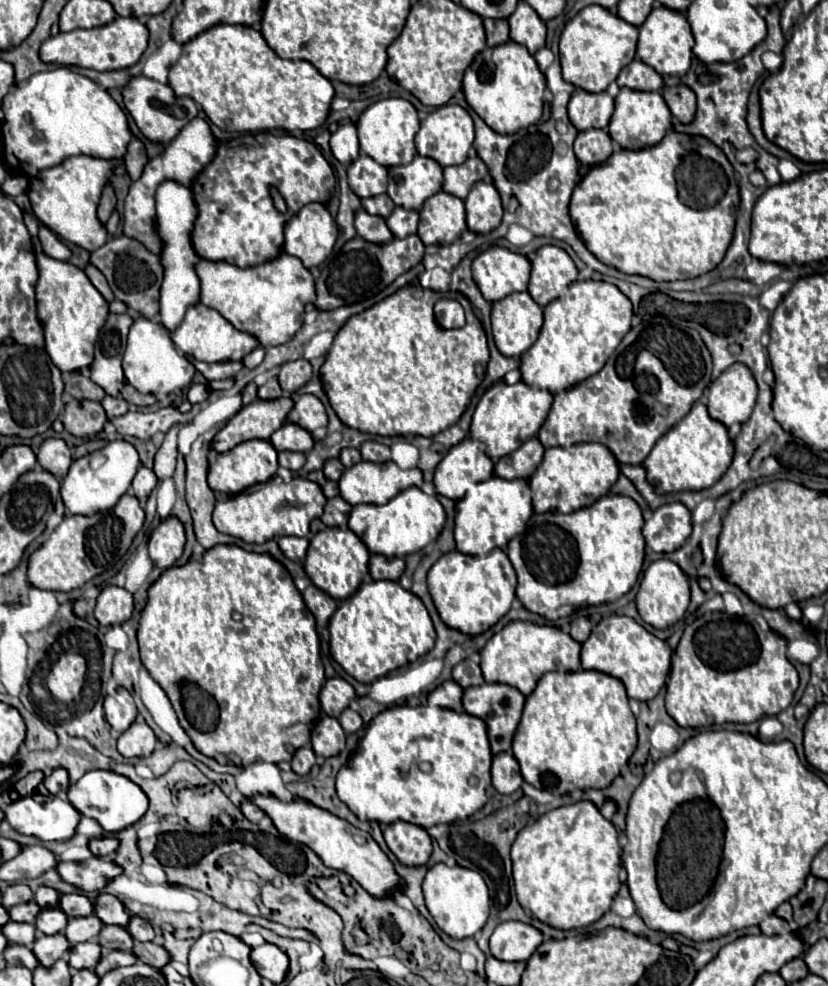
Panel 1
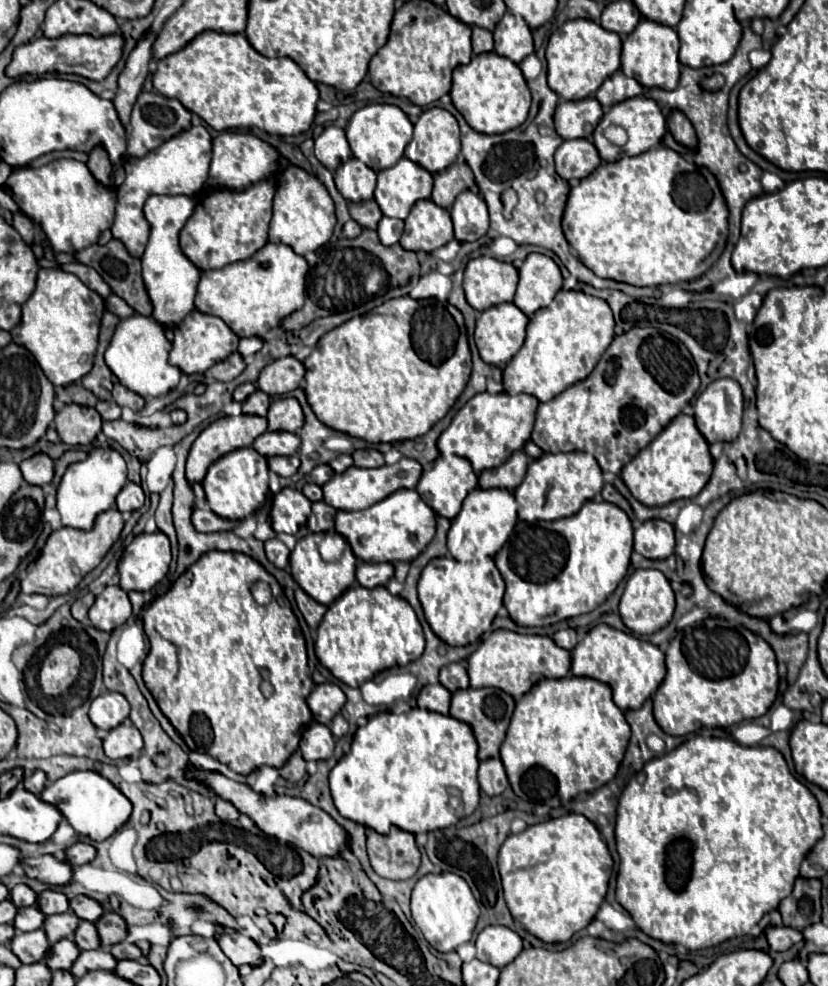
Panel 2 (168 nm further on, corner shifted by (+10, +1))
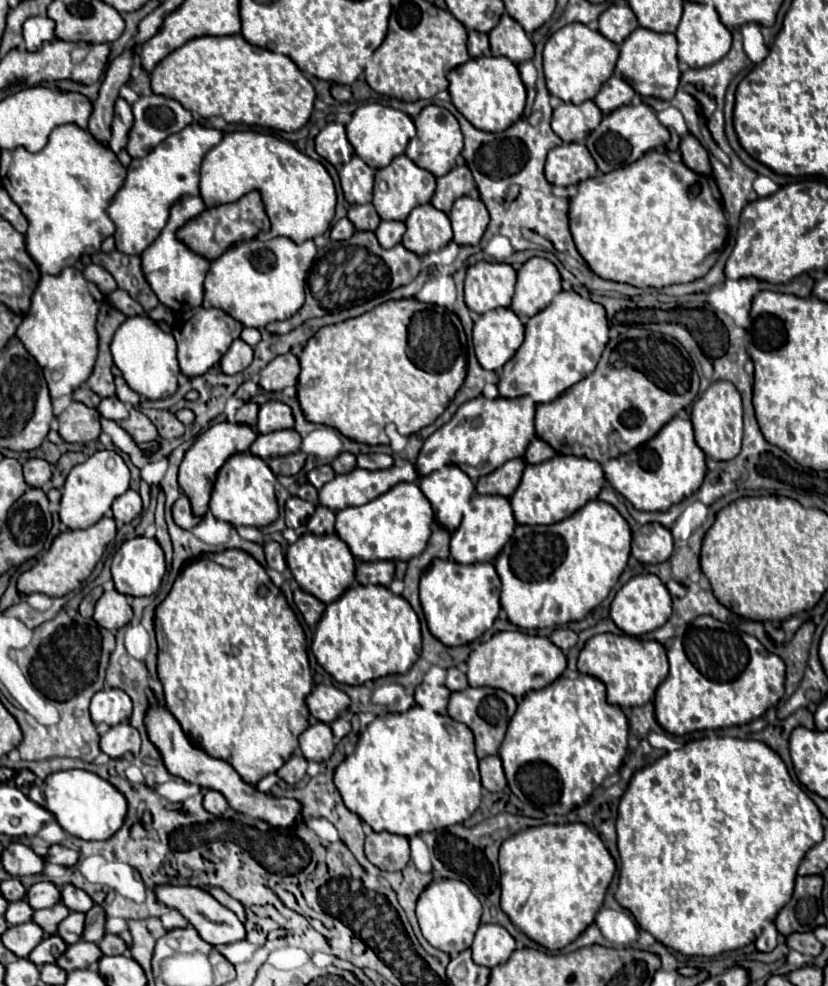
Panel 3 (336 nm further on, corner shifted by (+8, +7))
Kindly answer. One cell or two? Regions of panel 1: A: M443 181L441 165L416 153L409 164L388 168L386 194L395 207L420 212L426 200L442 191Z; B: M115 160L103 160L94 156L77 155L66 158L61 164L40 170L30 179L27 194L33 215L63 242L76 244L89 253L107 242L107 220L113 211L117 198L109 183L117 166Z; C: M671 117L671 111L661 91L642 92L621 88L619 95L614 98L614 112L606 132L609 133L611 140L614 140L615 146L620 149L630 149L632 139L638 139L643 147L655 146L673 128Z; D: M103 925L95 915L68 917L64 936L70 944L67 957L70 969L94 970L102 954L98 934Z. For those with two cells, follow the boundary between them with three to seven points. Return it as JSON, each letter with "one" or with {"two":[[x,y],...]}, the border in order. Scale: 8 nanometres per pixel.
{"A":"one","B":{"two":[[108,183],[100,193],[96,211],[98,219],[103,224]]},"C":"one","D":{"two":[[97,941],[80,941],[70,946]]}}

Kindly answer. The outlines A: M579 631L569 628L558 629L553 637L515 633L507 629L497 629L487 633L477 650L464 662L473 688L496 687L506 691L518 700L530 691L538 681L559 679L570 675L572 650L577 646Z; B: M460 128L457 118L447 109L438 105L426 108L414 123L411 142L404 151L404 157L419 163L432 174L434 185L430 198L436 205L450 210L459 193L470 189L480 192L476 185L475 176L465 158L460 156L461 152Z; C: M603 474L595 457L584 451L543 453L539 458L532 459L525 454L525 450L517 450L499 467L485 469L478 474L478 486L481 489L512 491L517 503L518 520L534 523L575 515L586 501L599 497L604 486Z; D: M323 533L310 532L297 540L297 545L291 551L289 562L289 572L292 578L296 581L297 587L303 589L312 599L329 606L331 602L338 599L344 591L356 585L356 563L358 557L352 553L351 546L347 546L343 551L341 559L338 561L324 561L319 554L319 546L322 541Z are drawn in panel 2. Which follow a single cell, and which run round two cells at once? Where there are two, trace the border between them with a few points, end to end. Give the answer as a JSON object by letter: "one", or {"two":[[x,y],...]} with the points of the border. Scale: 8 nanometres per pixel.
{"A":{"two":[[552,637],[557,644],[570,653]]},"B":{"two":[[459,156],[450,164],[432,174]]},"C":{"two":[[530,458],[525,475],[512,492]]},"D":"one"}

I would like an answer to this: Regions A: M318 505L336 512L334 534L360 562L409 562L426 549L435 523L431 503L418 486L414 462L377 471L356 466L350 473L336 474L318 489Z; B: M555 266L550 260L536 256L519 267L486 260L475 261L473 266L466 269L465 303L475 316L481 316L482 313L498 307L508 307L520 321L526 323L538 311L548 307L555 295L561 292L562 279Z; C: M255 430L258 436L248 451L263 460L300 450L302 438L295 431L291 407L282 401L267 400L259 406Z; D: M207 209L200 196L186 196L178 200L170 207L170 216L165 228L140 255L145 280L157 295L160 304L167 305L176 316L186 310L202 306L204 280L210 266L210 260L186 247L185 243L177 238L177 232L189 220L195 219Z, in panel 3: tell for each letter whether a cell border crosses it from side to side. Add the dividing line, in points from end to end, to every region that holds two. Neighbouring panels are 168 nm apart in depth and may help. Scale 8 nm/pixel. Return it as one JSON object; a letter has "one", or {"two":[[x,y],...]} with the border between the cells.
{"A":{"two":[[417,482],[398,482],[363,504],[346,506],[336,512]]},"B":{"two":[[517,267],[514,287],[510,307]]},"C":{"two":[[293,428],[282,428],[258,434]]},"D":"one"}

